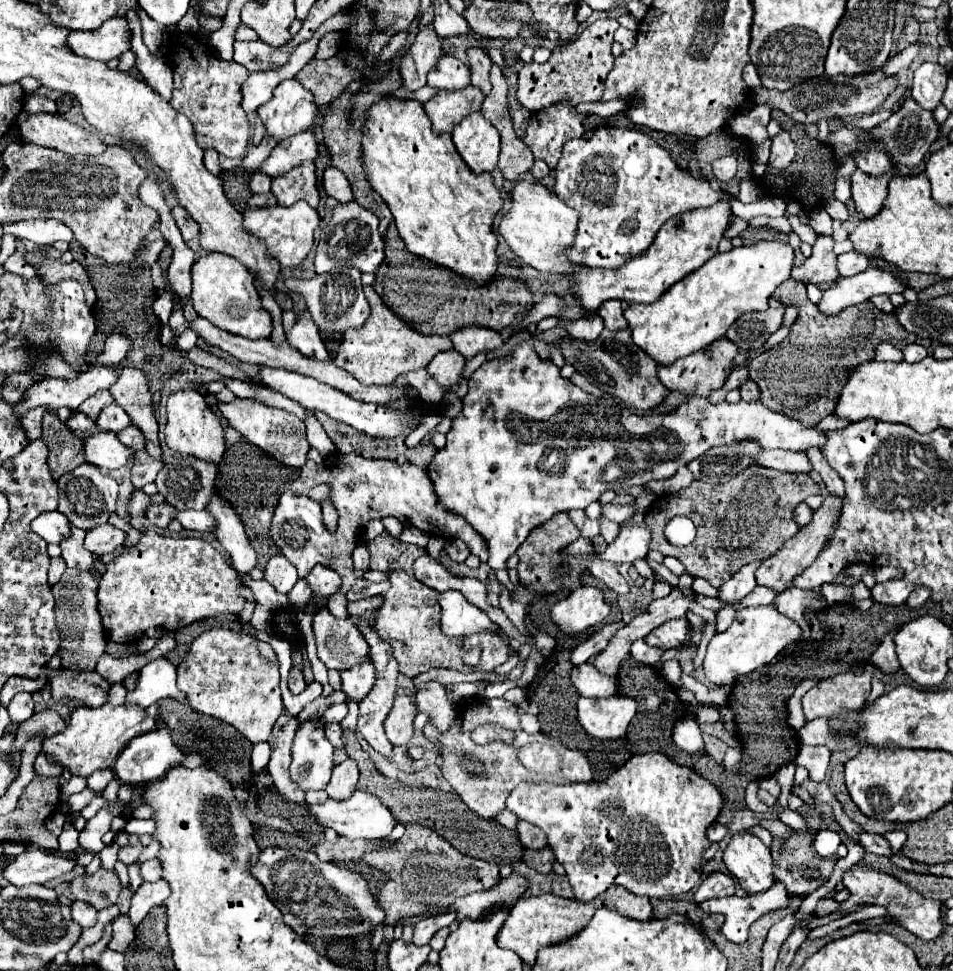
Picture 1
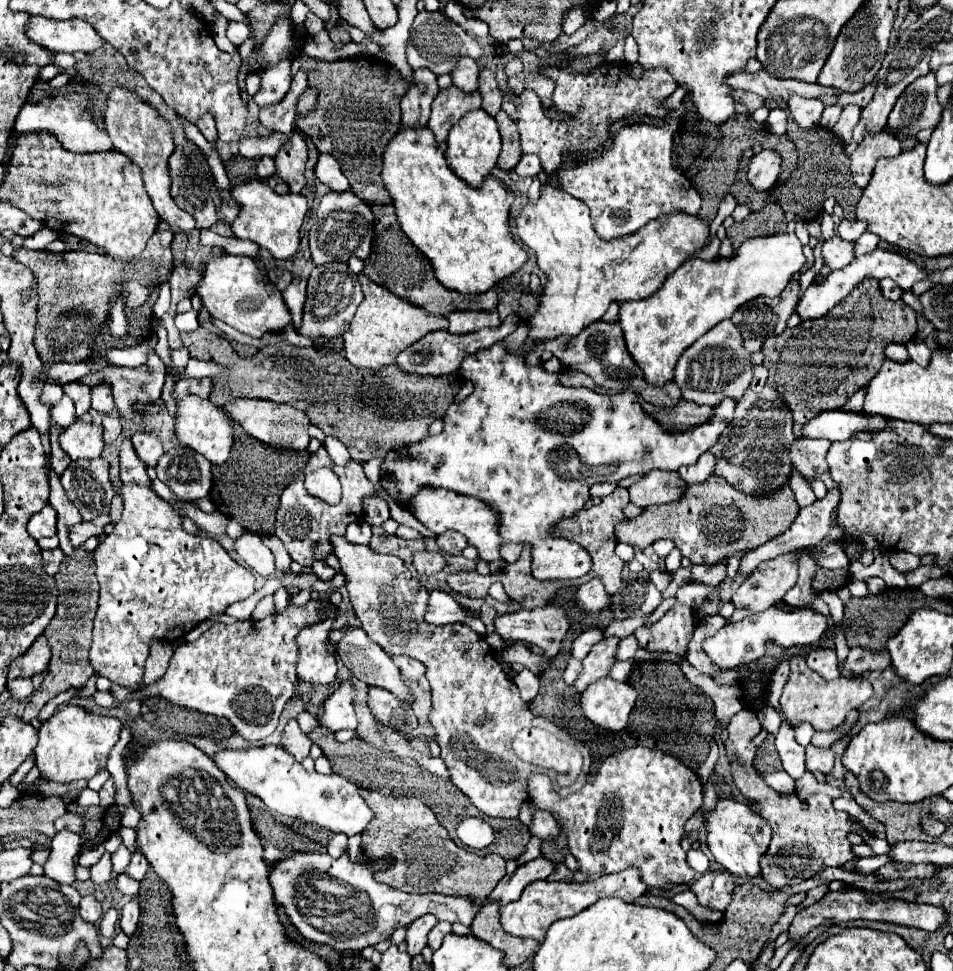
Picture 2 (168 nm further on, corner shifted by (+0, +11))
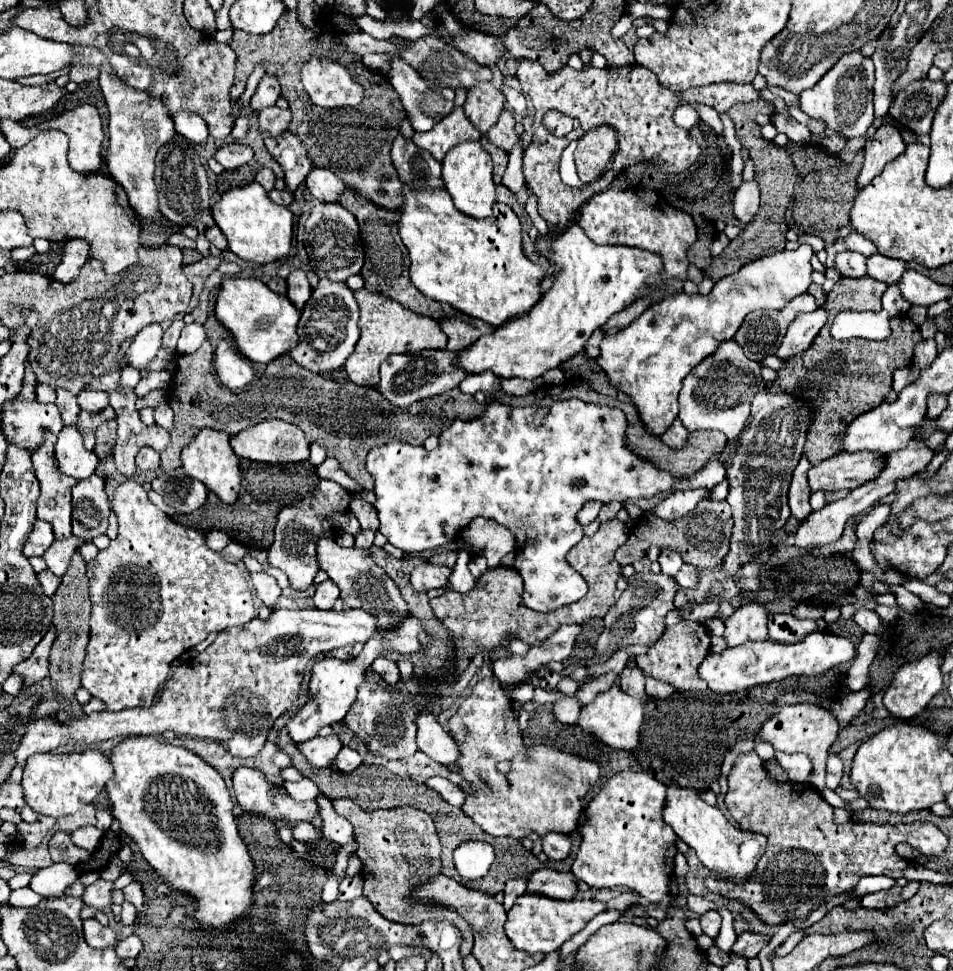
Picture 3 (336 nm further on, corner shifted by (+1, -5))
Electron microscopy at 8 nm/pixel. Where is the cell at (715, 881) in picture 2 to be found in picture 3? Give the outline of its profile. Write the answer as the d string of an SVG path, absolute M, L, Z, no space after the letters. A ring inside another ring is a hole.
M707 910L701 918L701 928L707 936L715 938L719 934L719 928L721 928L721 914L717 910Z

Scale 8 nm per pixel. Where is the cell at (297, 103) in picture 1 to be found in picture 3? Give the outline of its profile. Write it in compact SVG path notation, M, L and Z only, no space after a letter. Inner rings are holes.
M263 76L255 94L253 94L253 98L251 98L251 108L255 112L261 112L263 108L271 108L271 106L275 106L279 96L281 96L281 88L279 88L277 78Z

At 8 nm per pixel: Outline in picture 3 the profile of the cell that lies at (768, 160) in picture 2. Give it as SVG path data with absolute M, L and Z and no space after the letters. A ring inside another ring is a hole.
M745 180L733 198L733 214L741 222L751 222L759 210L759 184L757 180Z

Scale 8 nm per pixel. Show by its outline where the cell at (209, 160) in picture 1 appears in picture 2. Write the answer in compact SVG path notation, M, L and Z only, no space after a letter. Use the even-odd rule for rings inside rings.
M210 112L202 114L194 124L196 124L196 128L204 134L204 138L206 138L208 142L218 140L218 136L216 136L216 126L214 126L214 116L210 116Z

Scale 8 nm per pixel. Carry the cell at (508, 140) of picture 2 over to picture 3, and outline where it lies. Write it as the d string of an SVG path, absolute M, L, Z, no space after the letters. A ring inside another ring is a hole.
M483 144L483 148L491 154L493 158L493 164L495 164L495 170L493 170L493 178L495 178L495 184L501 184L501 178L503 178L503 172L507 168L507 160L509 160L509 154L505 154L503 148L497 148L495 144Z

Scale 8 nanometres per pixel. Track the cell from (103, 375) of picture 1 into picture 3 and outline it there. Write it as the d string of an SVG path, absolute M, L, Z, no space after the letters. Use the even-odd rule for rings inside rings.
M149 324L145 326L133 340L129 352L127 352L127 362L131 368L143 372L147 364L155 358L159 346L161 346L161 336L163 330L159 324Z

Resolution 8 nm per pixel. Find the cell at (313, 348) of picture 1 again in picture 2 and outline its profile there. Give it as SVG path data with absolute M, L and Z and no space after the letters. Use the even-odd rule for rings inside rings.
M296 276L282 294L284 294L284 302L292 314L292 324L294 324L294 328L298 328L302 322L302 308L304 308L304 300L306 300L306 280Z

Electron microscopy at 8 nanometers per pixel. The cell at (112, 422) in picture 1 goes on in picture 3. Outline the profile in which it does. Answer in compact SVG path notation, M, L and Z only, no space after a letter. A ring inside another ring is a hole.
M81 390L79 392L79 406L91 414L99 414L109 406L109 394L107 392L95 392L95 390Z

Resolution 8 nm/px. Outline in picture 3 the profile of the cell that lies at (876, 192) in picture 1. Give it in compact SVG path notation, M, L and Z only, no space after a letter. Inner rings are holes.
M885 120L877 132L865 142L865 164L857 178L857 188L865 188L877 174L881 174L887 162L893 162L905 152L905 144L901 140L899 130L891 120Z

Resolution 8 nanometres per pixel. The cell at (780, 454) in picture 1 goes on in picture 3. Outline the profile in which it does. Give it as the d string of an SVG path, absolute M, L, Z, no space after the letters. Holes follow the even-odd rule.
M875 452L835 454L807 472L809 488L811 492L815 490L823 490L823 492L853 490L879 476L881 456L883 454L875 454Z

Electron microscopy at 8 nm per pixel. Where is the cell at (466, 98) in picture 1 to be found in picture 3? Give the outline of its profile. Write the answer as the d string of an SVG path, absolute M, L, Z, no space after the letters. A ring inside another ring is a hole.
M453 108L453 112L445 116L445 120L437 122L433 130L413 134L413 142L419 148L425 148L427 152L431 152L439 162L459 142L479 140L479 138L481 138L481 132L471 124L463 108Z

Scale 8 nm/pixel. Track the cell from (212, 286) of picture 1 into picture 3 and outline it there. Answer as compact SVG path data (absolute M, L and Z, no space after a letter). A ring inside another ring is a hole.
M229 276L227 280L223 280L215 300L215 316L229 330L239 352L251 362L267 364L273 358L289 352L289 348L299 340L295 332L299 322L297 308L293 308L287 296L271 292L257 278Z

